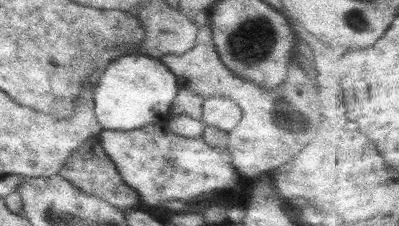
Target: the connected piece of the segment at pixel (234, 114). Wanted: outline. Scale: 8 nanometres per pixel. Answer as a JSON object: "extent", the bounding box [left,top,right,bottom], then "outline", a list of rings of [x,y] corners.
{"extent":[201,95,241,132],"outline":[[[213,95],[203,100],[201,121],[222,131],[230,132],[241,120],[241,109],[228,97]]]}

